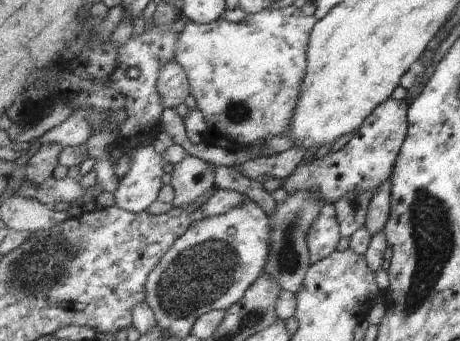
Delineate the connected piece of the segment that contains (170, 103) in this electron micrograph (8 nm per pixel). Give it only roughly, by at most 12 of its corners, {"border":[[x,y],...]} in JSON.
{"border":[[176,60],[161,70],[157,90],[165,109],[191,96],[185,68]]}

